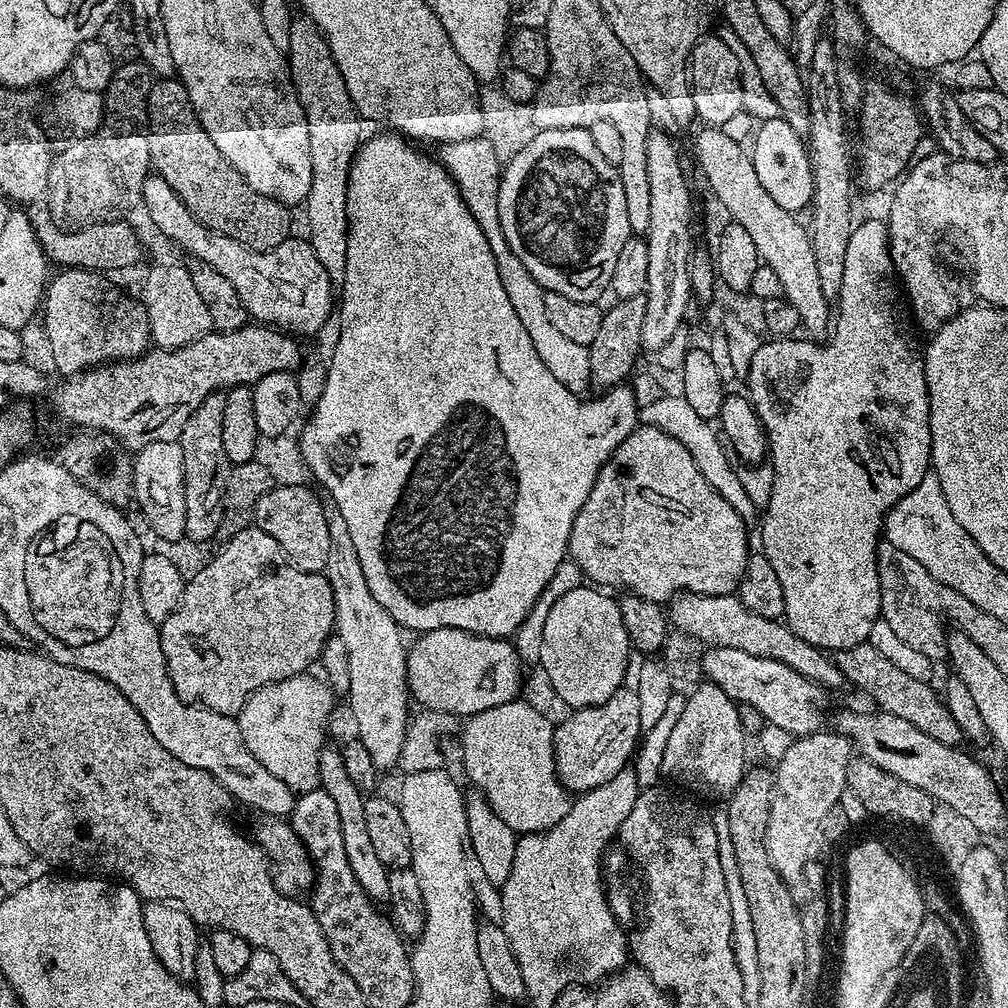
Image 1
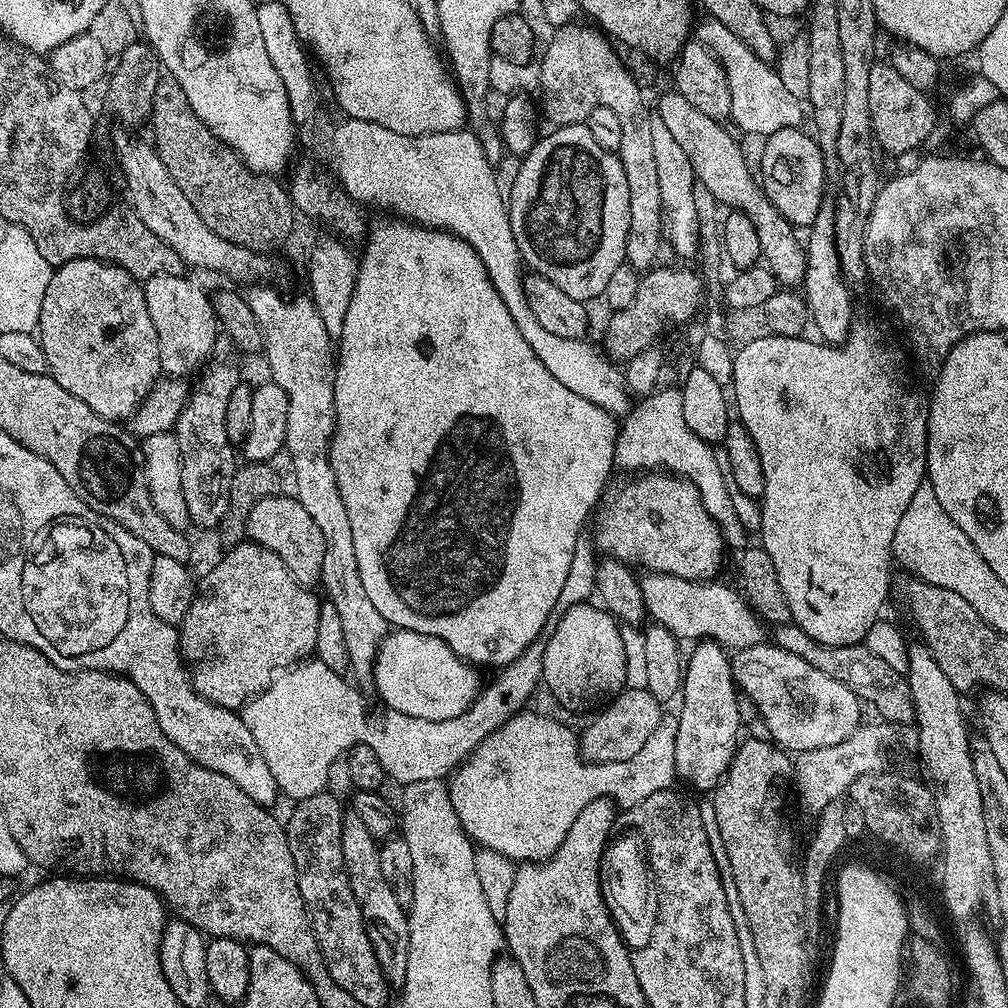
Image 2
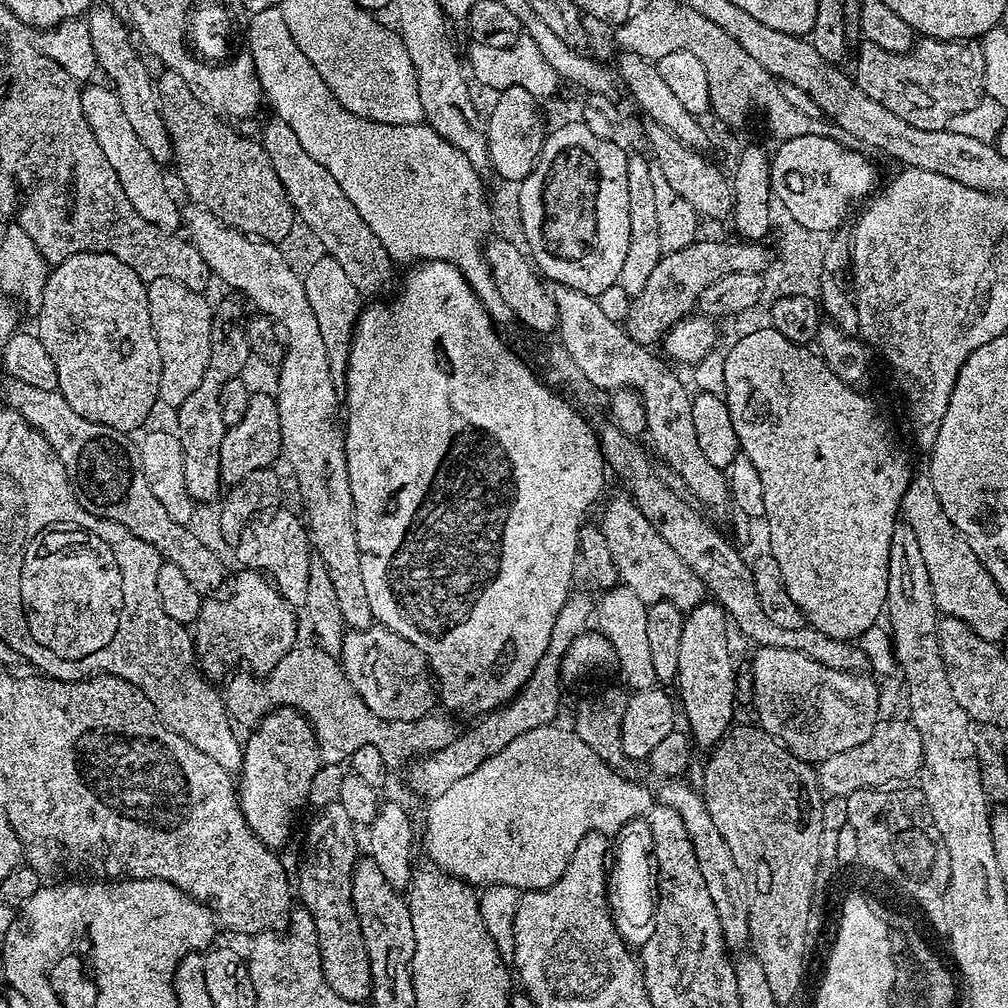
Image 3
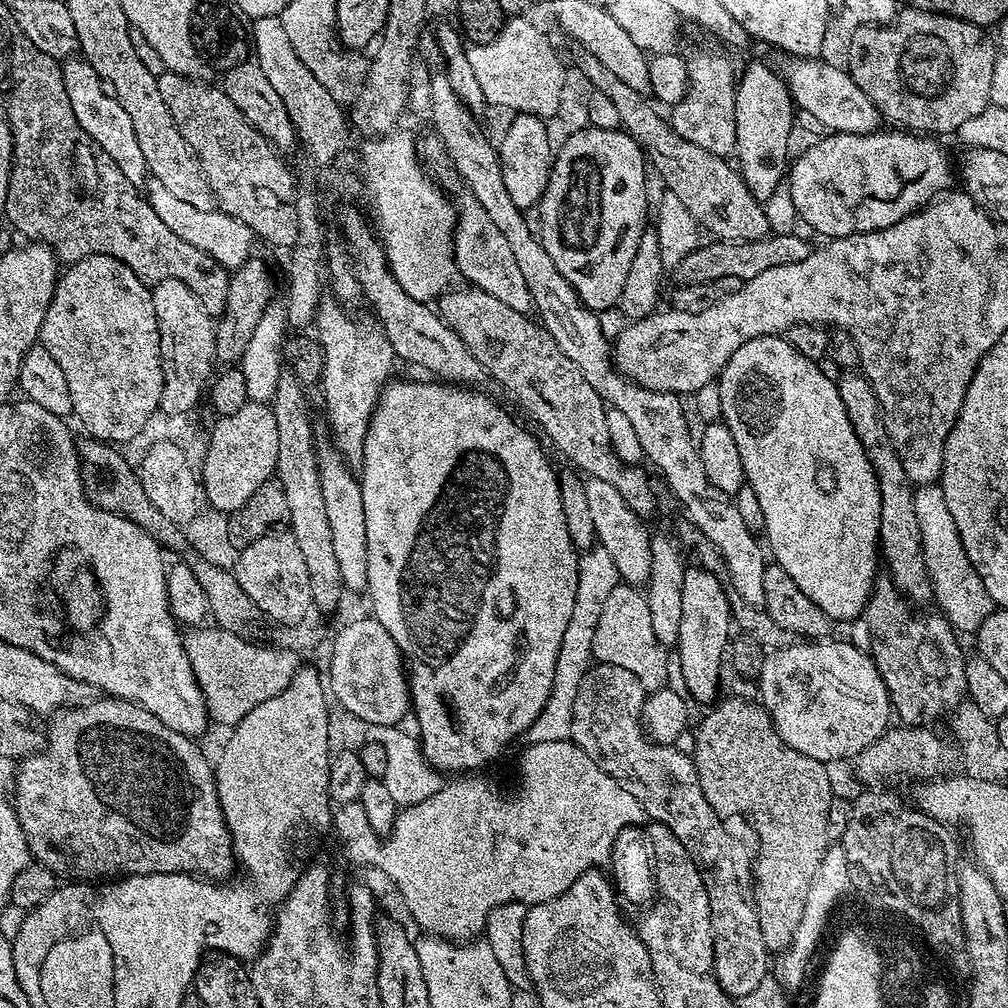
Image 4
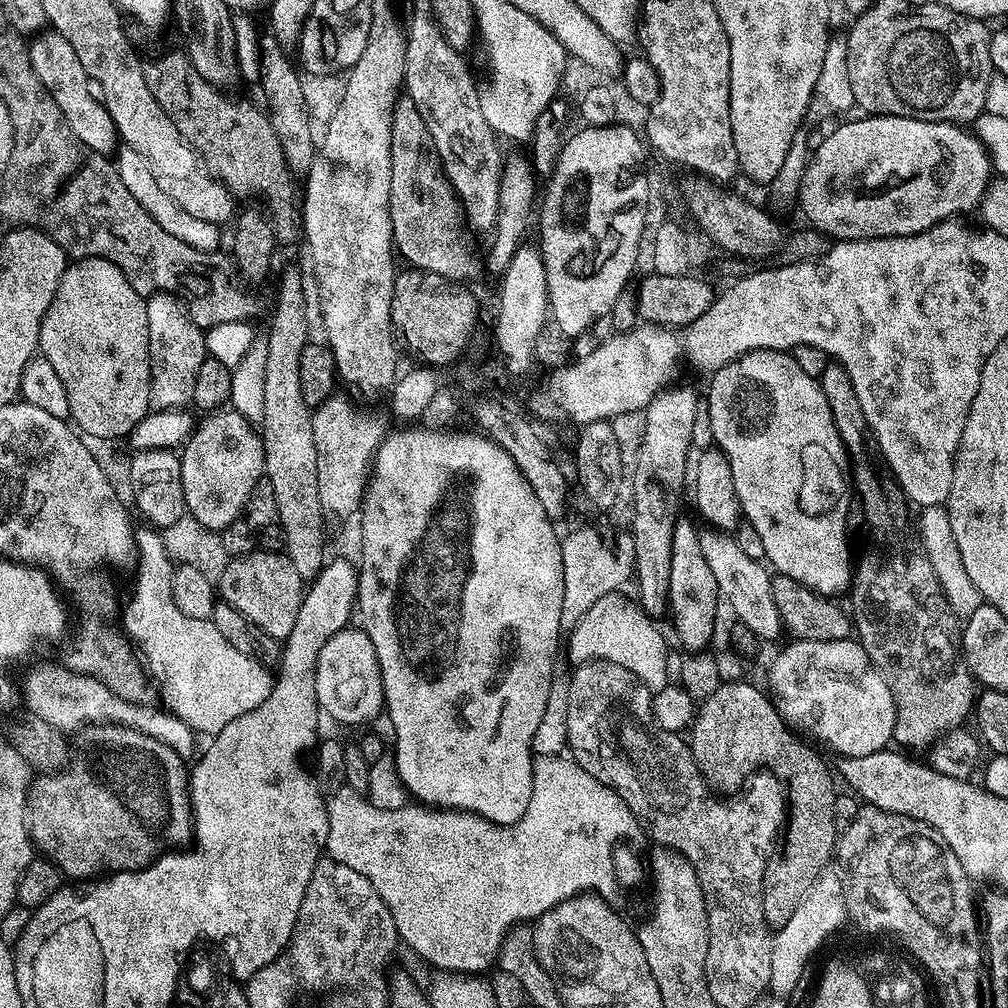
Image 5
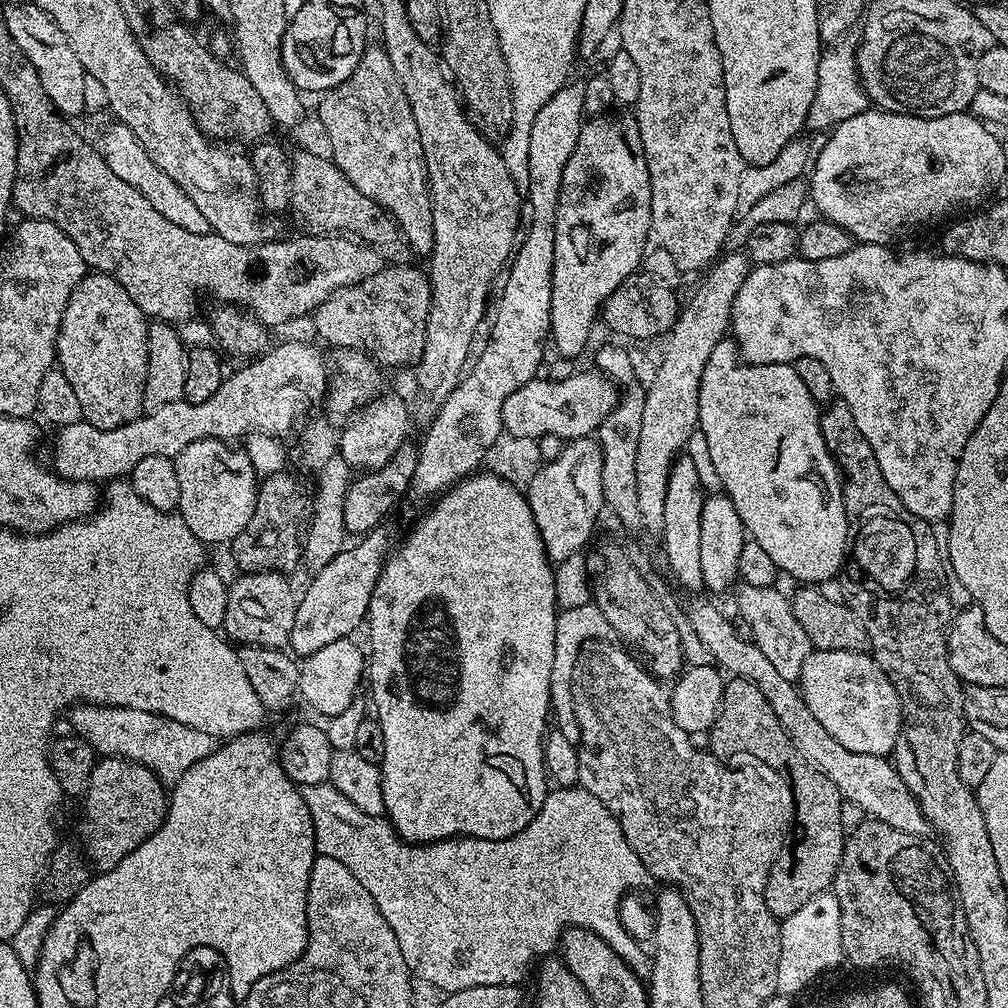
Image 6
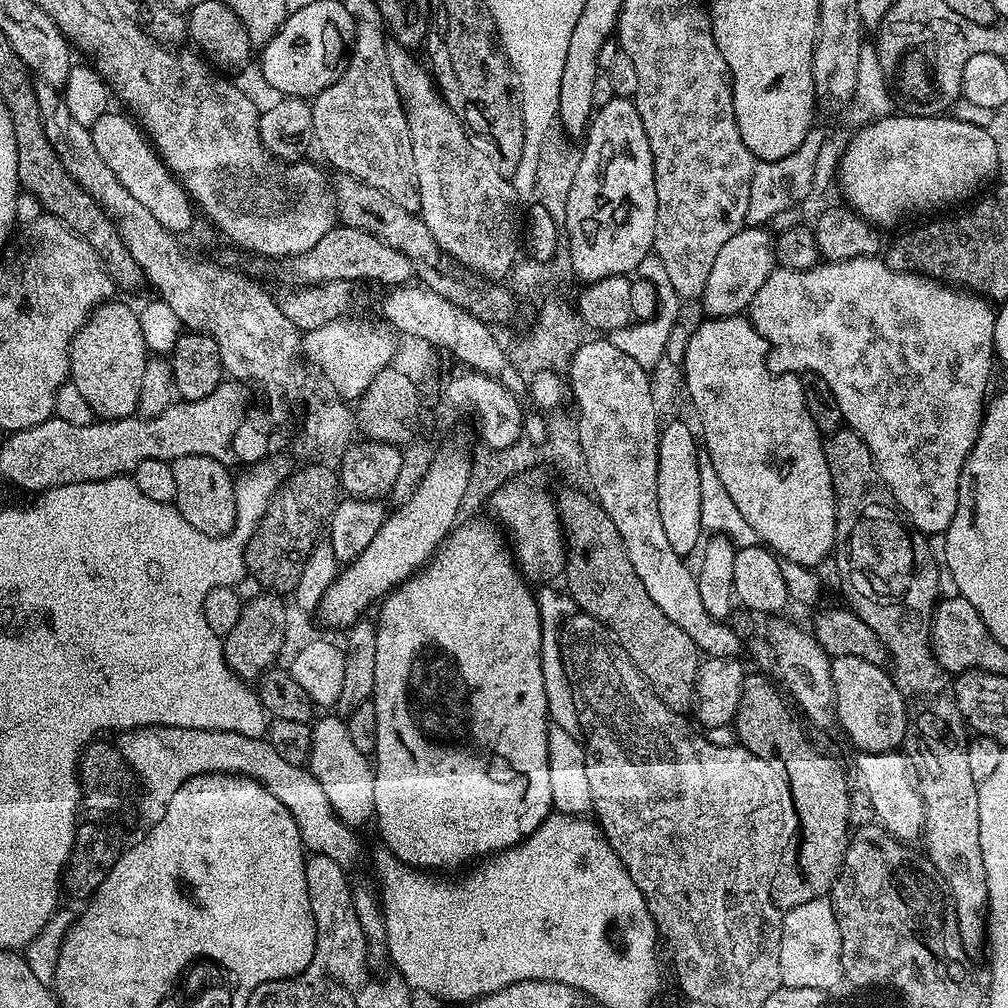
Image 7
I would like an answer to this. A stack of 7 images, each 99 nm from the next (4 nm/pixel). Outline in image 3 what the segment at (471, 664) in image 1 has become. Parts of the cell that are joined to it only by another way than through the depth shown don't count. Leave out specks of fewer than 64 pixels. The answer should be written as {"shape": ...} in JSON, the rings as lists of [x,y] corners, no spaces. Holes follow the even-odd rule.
{"shape":[[[383,626],[370,628],[357,628],[349,631],[344,637],[344,649],[341,650],[339,659],[348,676],[348,681],[354,686],[354,690],[366,702],[374,714],[383,720],[421,720],[423,716],[433,711],[432,703],[437,703],[438,696],[434,691],[434,677],[430,671],[428,659],[406,638],[402,638],[394,630]]]}

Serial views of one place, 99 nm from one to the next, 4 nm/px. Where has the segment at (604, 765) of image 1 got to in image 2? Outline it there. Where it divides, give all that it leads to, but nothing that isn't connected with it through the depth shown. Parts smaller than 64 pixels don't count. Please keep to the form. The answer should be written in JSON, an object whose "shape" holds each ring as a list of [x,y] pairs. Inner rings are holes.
{"shape":[[[625,687],[611,701],[605,712],[600,712],[584,728],[584,733],[579,733],[580,752],[585,760],[597,762],[622,762],[626,758],[634,758],[642,746],[646,746],[646,738],[654,734],[662,715],[661,701],[654,698],[647,688],[632,689]]]}

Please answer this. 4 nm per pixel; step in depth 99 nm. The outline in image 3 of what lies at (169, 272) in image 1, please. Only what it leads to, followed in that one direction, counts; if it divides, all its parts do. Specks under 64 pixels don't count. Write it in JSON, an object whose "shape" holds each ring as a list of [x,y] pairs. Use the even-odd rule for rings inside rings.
{"shape":[[[174,278],[150,280],[147,281],[147,285],[150,322],[154,326],[154,334],[162,358],[159,403],[165,404],[171,410],[176,410],[197,389],[203,374],[206,372],[206,366],[210,359],[211,322],[214,308],[212,304],[208,305],[207,295],[190,290]]]}

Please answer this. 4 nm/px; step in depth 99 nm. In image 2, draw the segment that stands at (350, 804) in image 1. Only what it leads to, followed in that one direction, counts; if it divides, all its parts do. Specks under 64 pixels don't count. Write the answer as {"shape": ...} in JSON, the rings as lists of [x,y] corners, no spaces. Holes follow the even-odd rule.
{"shape":[[[353,810],[345,811],[342,818],[342,858],[350,882],[350,890],[362,910],[366,934],[372,943],[378,966],[393,989],[403,989],[406,982],[406,958],[410,958],[410,930],[405,905],[398,902],[390,882],[382,874],[380,844],[366,830],[365,823]]]}

